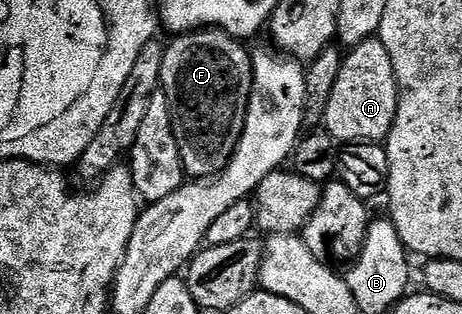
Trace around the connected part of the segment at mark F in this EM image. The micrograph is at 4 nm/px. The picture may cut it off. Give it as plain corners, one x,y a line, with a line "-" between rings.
223,29
193,31
167,42
162,59
160,89
170,103
174,139
178,139
178,151
189,178
215,178
228,166
228,160
234,155
244,133
248,100
252,94
252,53
240,45
243,44

